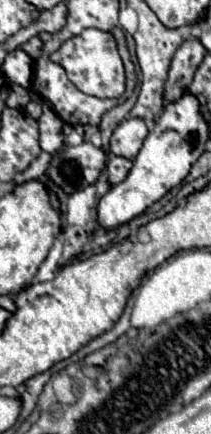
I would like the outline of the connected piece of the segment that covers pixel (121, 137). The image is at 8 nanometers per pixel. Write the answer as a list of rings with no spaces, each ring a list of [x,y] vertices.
[[[127,117],[119,127],[115,127],[113,131],[113,137],[111,137],[111,153],[115,155],[121,155],[121,157],[127,157],[127,159],[133,159],[145,137],[147,137],[149,129],[145,125],[143,119],[135,119],[135,117]]]

